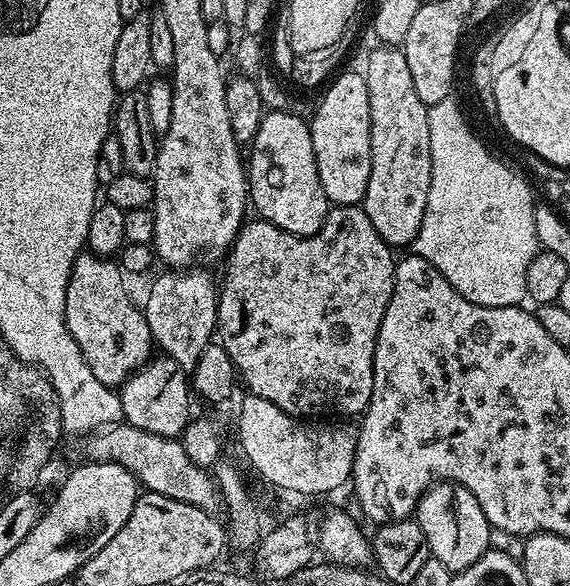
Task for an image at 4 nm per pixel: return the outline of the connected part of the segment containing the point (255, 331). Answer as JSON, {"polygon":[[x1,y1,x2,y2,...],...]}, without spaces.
{"polygon":[[332,205,325,216,325,224,313,236,302,238,296,234,285,232,273,224,262,220,244,221,239,235,225,255,227,271,223,274,223,282,218,287,219,324,217,338,229,352,238,377,248,387,250,393,261,396,261,400,269,400,269,404,277,404,281,412,300,420,323,420,326,414,362,415,366,410,373,392,373,356,377,348,377,336,381,328,381,320,385,320,385,308,389,308,389,300,393,296,395,283,395,263,397,261,392,247,388,246,381,236,377,236,377,228,369,224,369,216,365,216,362,205,336,206]]}

